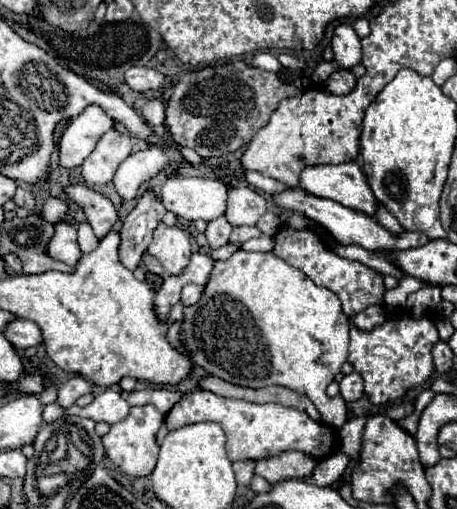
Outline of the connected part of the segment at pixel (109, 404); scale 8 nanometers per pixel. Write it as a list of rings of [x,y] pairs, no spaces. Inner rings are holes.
[[[105,389],[103,393],[99,393],[95,397],[95,401],[87,407],[69,407],[63,413],[65,415],[81,415],[81,417],[89,417],[93,421],[105,421],[109,425],[123,421],[129,415],[131,405],[123,399],[119,389]]]

